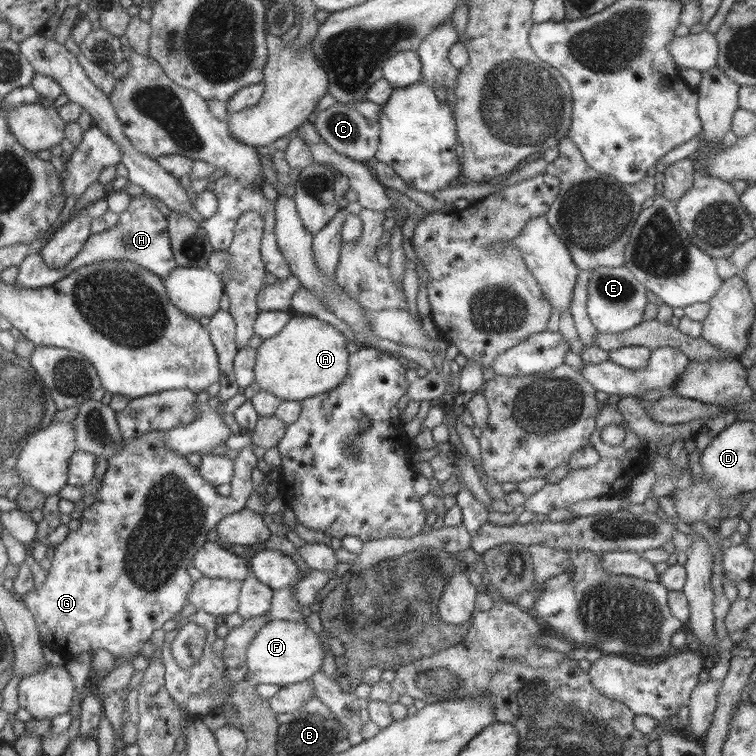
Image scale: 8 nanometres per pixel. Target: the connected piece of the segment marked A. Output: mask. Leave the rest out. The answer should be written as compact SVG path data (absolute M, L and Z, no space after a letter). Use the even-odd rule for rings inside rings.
M304 314L292 317L281 330L261 341L255 350L254 381L259 389L279 398L303 401L336 388L347 374L347 339L331 324Z

